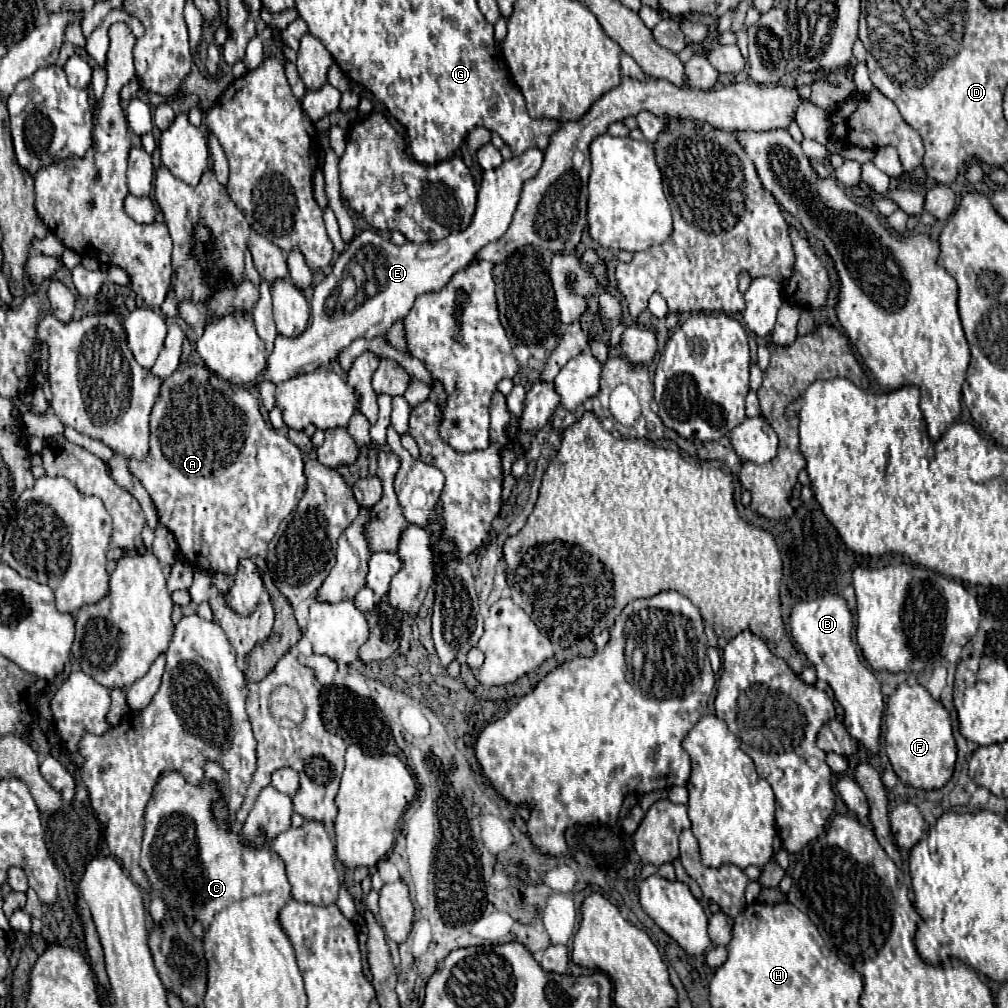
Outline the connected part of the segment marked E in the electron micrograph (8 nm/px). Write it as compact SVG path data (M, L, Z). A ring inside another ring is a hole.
M529 149L519 157L503 161L491 171L485 171L477 195L477 211L473 215L471 225L465 231L447 235L441 241L409 241L399 247L373 229L361 231L345 247L345 253L341 253L341 257L335 261L331 275L315 287L311 299L311 323L305 333L295 339L283 335L275 339L275 347L267 357L267 365L259 381L271 381L277 385L295 375L315 371L315 367L329 367L331 361L337 361L339 353L349 347L355 339L373 339L385 335L395 321L401 321L407 315L419 295L427 291L439 291L457 271L461 271L473 261L473 255L481 247L499 239L509 229L523 183L537 175L541 163L543 151ZM347 271L353 279L353 291L349 287L349 299L339 301L341 283Z

